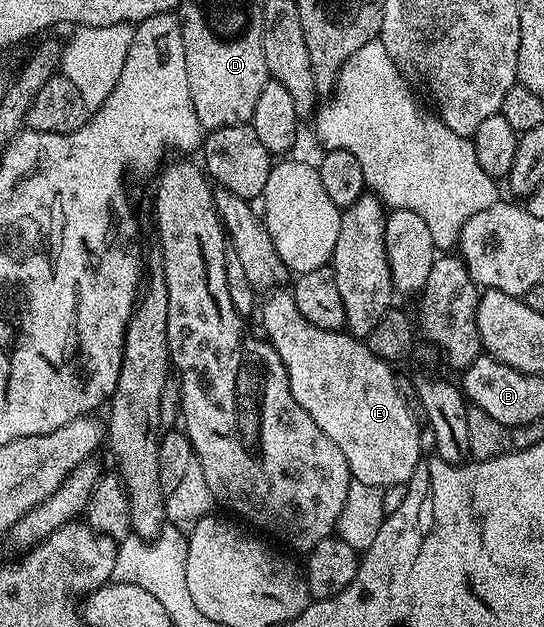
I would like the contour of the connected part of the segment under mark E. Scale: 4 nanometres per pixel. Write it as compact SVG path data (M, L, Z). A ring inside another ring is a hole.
M277 287L267 294L268 297L258 309L260 321L264 324L263 336L278 351L282 363L290 379L290 391L294 391L294 399L322 427L334 443L338 443L338 451L346 455L346 463L350 467L353 478L362 483L370 483L374 487L387 490L388 485L407 486L412 480L414 471L421 468L420 433L421 426L416 425L413 416L406 411L402 395L396 386L397 374L392 374L393 366L383 361L374 351L368 349L363 340L357 339L347 331L335 329L319 329L310 324L298 311L291 292L287 288Z

